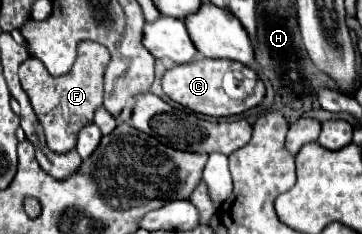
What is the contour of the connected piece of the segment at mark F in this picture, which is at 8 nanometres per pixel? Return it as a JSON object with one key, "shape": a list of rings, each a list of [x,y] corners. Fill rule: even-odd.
{"shape":[[[80,42],[78,46],[78,58],[72,66],[72,70],[64,76],[52,76],[44,64],[36,58],[28,58],[20,66],[20,84],[26,90],[32,108],[44,126],[48,148],[56,154],[66,154],[74,150],[78,132],[92,122],[94,112],[102,106],[104,98],[104,68],[108,66],[108,48],[96,42]]]}

